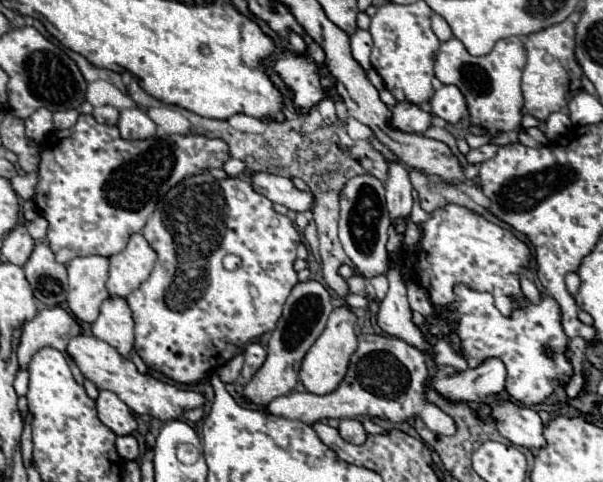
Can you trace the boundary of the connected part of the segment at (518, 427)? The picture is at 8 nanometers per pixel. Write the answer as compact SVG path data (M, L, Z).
M501 402L493 406L491 418L495 420L497 430L515 446L525 446L529 450L545 448L545 436L543 436L543 424L539 418L539 412L529 406L517 406L513 402Z

